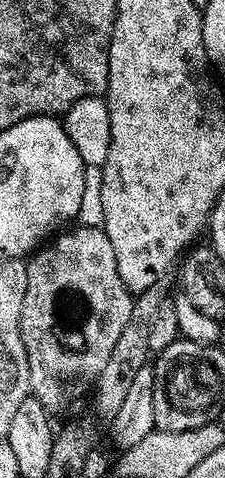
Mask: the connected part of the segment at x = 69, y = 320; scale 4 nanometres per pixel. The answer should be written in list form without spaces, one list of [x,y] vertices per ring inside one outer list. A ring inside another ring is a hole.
[[[76,227],[55,236],[26,263],[26,294],[19,330],[26,348],[31,394],[49,411],[63,405],[64,381],[91,380],[101,373],[130,318],[134,303],[133,294],[118,275],[114,247],[103,228]]]

